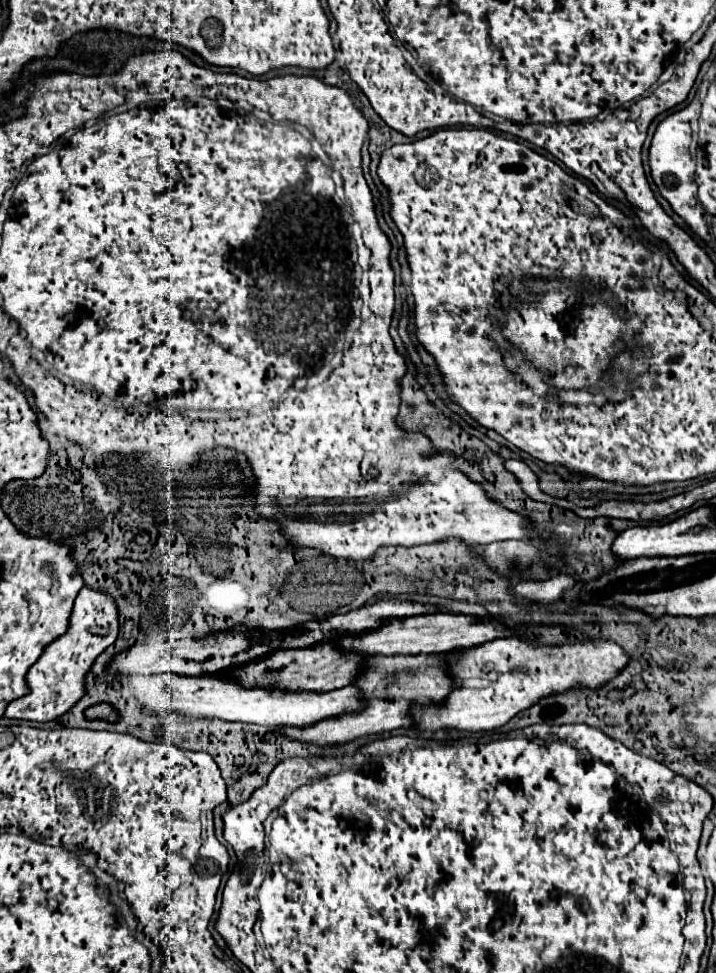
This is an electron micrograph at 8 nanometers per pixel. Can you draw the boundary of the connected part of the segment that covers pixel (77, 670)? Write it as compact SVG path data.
M84 587L74 603L74 615L70 617L70 631L50 643L42 653L42 659L34 663L30 669L30 695L16 699L6 707L6 717L10 719L26 719L26 721L54 721L68 713L74 703L82 699L86 693L84 677L90 671L96 657L106 651L118 639L120 623L118 623L118 605L106 591L96 591Z

